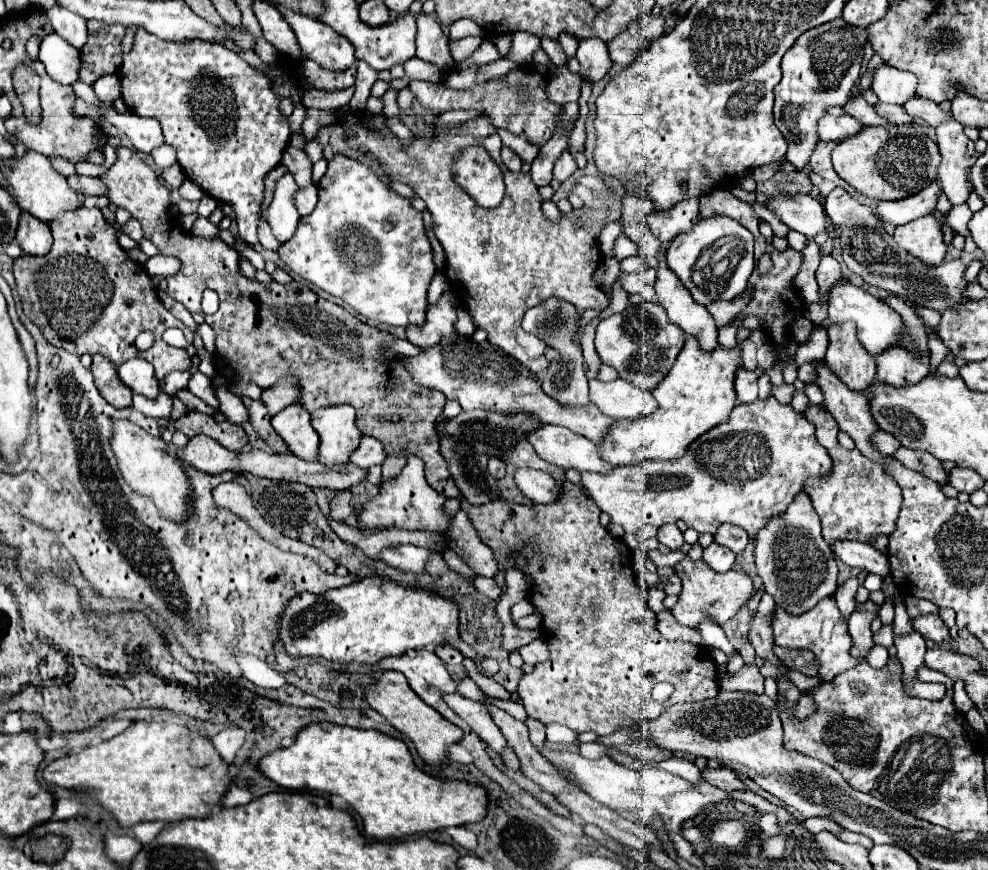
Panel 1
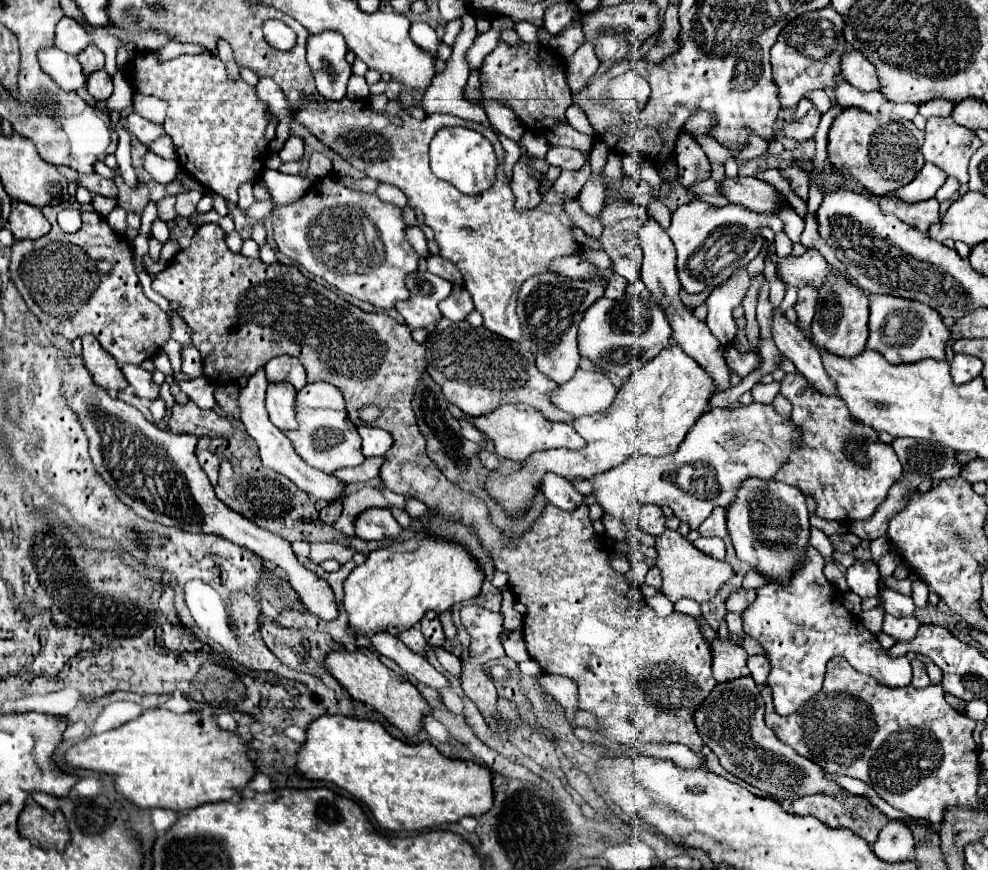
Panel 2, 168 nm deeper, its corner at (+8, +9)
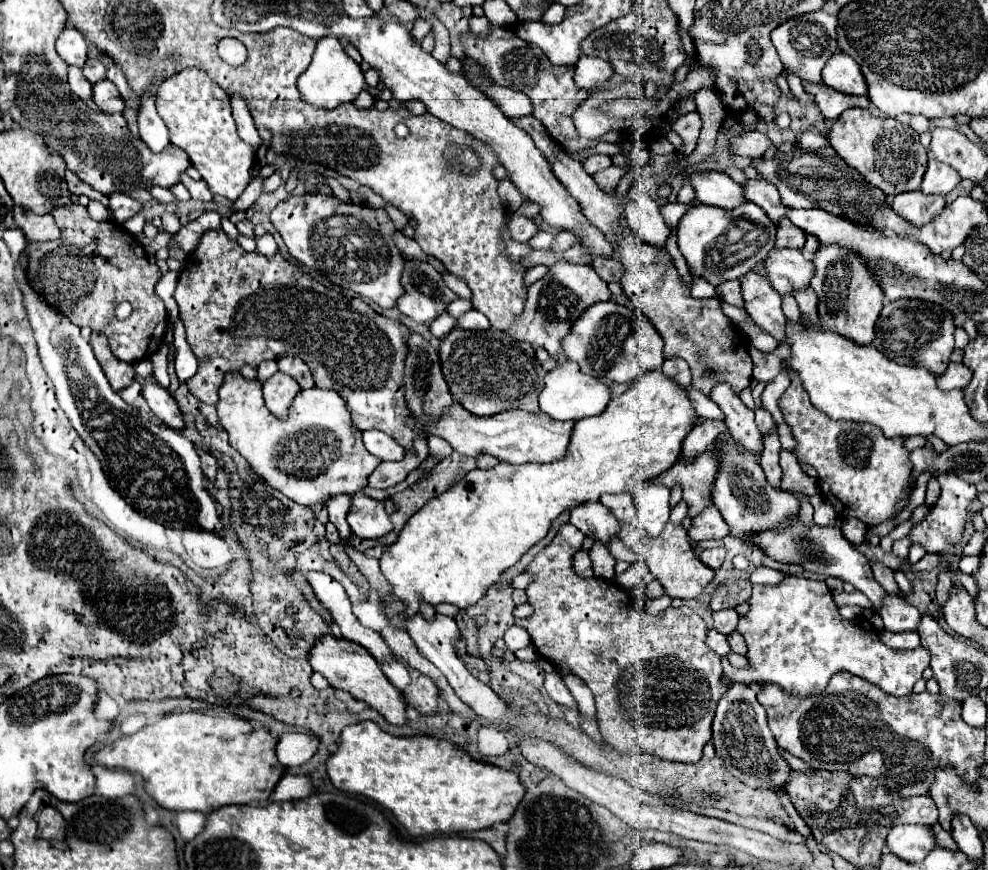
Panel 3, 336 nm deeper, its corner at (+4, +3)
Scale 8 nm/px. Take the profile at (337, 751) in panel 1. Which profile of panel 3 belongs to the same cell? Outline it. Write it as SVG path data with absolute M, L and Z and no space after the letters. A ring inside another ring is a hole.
M364 720L354 726L346 726L340 736L340 748L328 758L326 770L334 788L348 794L362 794L380 806L388 808L396 820L412 836L432 834L460 834L490 828L496 822L508 822L516 812L520 798L524 798L524 786L518 774L500 766L474 760L468 752L456 744L432 736L398 738L380 730L372 720Z

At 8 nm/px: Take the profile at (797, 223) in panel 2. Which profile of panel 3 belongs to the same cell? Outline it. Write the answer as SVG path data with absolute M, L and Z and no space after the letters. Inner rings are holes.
M748 180L744 186L744 192L746 192L746 200L752 200L756 206L760 206L770 220L778 222L784 218L786 214L786 206L780 206L780 196L778 196L778 190L774 190L768 182L764 180Z

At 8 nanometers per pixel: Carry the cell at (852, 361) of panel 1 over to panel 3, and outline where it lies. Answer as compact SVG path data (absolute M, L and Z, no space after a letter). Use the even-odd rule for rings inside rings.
M820 246L812 258L812 264L816 264L816 274L810 284L820 300L820 324L858 344L872 344L874 326L884 302L884 292L880 292L880 286L876 286L876 278L868 274L868 266L864 266L856 254L848 254L848 250L842 246Z

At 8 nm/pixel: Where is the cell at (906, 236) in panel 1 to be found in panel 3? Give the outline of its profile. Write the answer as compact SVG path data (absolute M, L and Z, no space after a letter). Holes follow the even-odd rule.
M922 190L896 194L894 200L892 200L892 208L902 218L912 222L914 226L928 224L936 214L940 214L940 210L944 206L946 206L944 196L940 196L940 194L922 194Z

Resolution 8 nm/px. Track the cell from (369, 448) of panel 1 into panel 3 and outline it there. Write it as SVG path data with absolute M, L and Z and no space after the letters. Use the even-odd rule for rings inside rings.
M368 430L362 432L362 436L364 436L366 450L382 461L400 461L406 454L406 450L396 440L392 440L388 434L380 430Z

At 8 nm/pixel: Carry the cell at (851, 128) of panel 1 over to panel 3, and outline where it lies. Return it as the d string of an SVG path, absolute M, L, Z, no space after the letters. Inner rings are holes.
M748 130L744 134L738 134L738 136L730 138L730 152L736 154L736 156L760 158L770 144L772 142L768 140L766 134L760 134L758 130Z

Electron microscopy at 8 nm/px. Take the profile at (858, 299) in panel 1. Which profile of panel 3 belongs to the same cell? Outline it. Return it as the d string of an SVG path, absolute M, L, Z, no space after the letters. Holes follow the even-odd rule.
M792 248L772 250L762 264L778 294L794 294L798 288L806 288L814 274L812 262L806 260L800 250Z

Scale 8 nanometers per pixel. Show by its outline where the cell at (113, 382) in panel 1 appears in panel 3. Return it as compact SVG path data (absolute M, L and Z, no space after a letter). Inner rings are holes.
M92 332L90 344L92 344L92 348L94 348L96 360L100 362L100 366L102 366L102 370L104 370L108 382L112 384L112 388L114 388L116 392L122 390L122 388L126 388L126 386L130 386L130 384L134 382L134 368L132 368L132 364L122 362L122 360L118 360L118 358L112 354L112 350L110 350L110 346L108 346L108 338L104 338L102 334Z

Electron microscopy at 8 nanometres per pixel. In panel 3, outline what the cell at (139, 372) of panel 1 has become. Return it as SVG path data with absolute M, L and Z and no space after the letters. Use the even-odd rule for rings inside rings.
M144 384L142 388L142 396L146 398L150 410L168 426L168 428L174 428L174 430L184 430L186 424L184 424L184 416L176 404L176 400L172 398L172 394L158 386L158 384Z

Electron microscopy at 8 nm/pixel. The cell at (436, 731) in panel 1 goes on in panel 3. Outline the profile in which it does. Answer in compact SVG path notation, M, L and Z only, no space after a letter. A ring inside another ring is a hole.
M326 634L324 638L320 638L320 642L316 646L312 646L312 654L310 654L308 662L314 672L322 674L330 682L332 688L350 692L356 700L362 700L370 708L378 710L390 724L398 724L398 726L406 724L406 706L404 706L404 698L402 698L400 690L396 690L388 682L388 678L380 670L378 662L374 660L374 656L360 644Z

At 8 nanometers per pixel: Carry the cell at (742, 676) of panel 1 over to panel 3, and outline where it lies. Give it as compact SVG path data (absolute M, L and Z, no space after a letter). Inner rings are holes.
M708 630L708 638L706 638L706 644L708 648L712 648L718 656L726 656L730 652L730 646L728 646L728 640L724 634L716 632L716 630Z

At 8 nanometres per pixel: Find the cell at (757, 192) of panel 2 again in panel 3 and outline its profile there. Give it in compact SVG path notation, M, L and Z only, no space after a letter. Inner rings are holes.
M714 170L692 172L688 176L688 180L692 182L696 200L702 202L702 204L710 204L710 206L720 206L720 208L732 210L732 208L740 206L746 200L744 192L742 192L742 186L732 182L722 172L714 172Z

